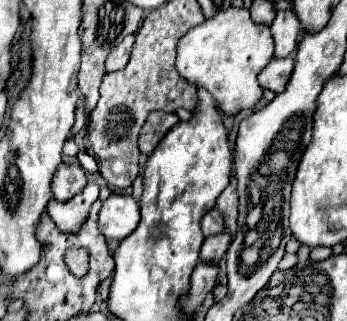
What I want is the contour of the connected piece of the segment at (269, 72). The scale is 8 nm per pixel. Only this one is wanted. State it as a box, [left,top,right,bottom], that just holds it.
[259,56,293,92]

